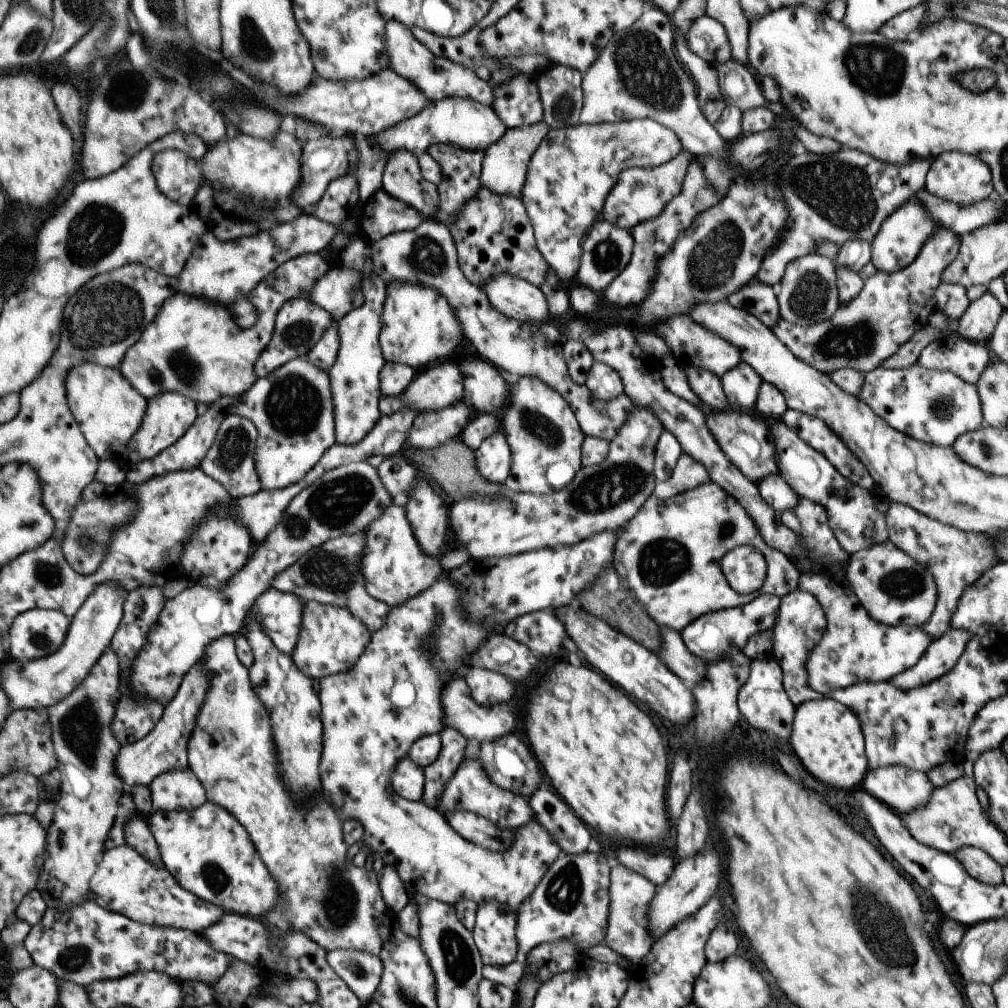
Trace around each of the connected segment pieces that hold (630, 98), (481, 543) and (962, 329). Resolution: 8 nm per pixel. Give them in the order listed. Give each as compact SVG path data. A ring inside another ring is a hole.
M645 6L643 13L626 30L616 31L609 40L607 47L599 57L582 74L582 106L578 122L587 125L598 123L617 123L634 119L650 119L657 122L677 136L682 151L697 162L710 157L722 159L729 144L724 142L715 128L705 120L699 111L695 84L685 66L679 62L674 49L674 30L670 25L669 16L659 8Z
M633 403L615 437L608 442L607 455L599 465L594 468L579 467L569 484L549 495L512 492L501 484L496 499L485 500L473 496L452 503L448 509L449 534L453 534L472 560L481 561L490 557L511 557L538 549L570 546L600 531L615 530L633 518L652 495L655 484L652 474L654 451L663 430L652 411Z
M986 290L977 300L968 303L968 308L957 320L953 331L967 341L987 344L1003 310Z

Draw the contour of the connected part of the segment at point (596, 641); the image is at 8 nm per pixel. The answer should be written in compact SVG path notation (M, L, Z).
M574 603L556 609L555 612L564 625L572 648L577 650L583 663L593 666L593 669L597 668L611 684L619 686L627 696L647 704L671 724L685 724L685 720L691 720L695 716L696 705L691 689L666 668L657 654L631 641L605 622L587 615Z

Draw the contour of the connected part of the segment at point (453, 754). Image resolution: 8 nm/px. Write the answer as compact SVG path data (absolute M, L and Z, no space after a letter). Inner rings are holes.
M444 727L439 733L441 749L437 759L423 768L425 783L421 802L436 808L436 799L441 795L444 785L464 758L467 744L465 736L453 728Z

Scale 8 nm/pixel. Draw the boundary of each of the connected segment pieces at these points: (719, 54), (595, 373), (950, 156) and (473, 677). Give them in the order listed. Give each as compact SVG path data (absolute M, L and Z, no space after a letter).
M709 16L697 18L685 34L685 40L689 51L714 67L731 59L723 26Z
M594 361L589 368L584 386L589 390L593 399L603 403L617 399L623 393L617 372L598 361Z
M943 152L933 158L922 187L928 194L959 205L974 204L994 196L989 168L975 155Z
M471 665L462 675L471 697L480 706L506 702L514 695L513 682L496 671Z

